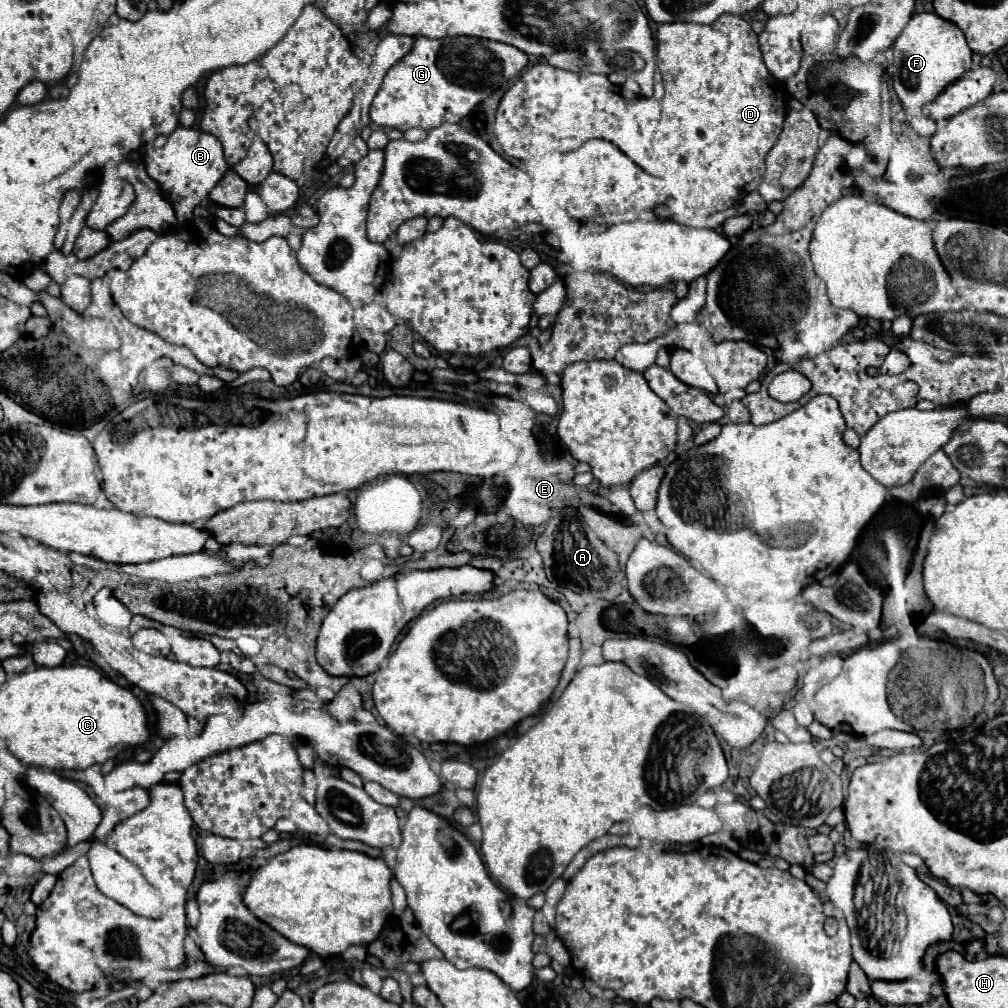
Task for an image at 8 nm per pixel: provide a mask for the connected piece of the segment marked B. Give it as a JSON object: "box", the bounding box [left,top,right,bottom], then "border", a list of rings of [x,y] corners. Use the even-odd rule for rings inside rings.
{"box":[146,125,230,223],"border":[[[178,125],[176,131],[168,135],[164,147],[150,147],[146,151],[146,169],[148,175],[154,181],[158,181],[162,189],[168,189],[172,205],[176,205],[176,219],[178,223],[184,223],[192,217],[194,207],[208,197],[208,193],[216,187],[220,177],[224,177],[224,173],[230,167],[224,159],[224,151],[218,137],[214,137],[212,133],[204,133],[200,129]]]}

